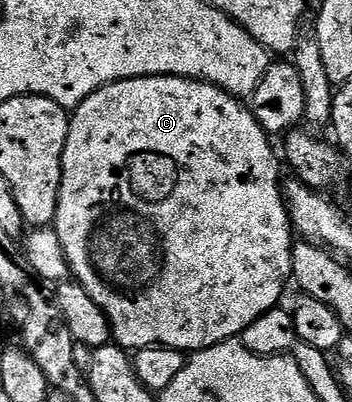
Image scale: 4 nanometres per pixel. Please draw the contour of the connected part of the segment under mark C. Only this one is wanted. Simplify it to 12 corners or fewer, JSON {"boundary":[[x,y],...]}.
{"boundary":[[176,75],[70,116],[53,230],[124,349],[280,306],[250,106]]}

